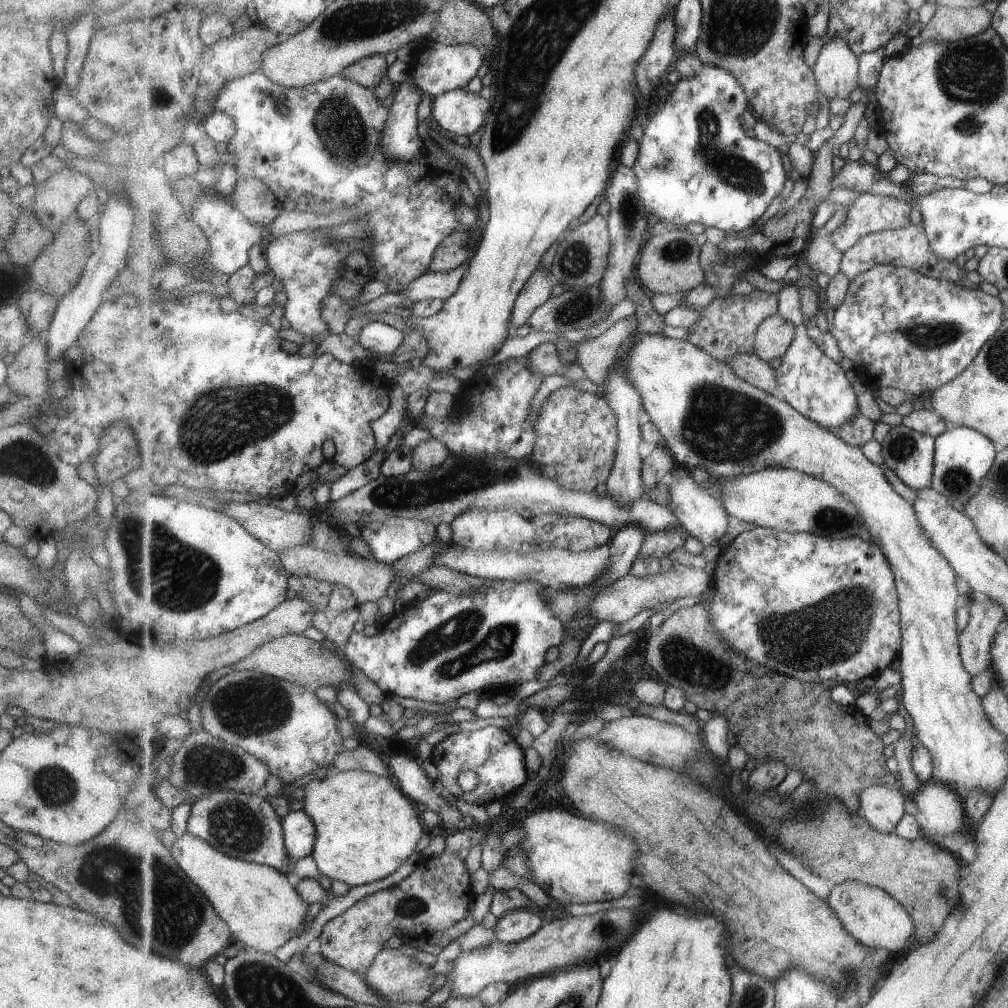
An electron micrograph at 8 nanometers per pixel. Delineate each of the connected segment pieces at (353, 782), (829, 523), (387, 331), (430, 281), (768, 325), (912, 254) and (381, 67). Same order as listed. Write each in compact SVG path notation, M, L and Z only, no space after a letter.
M334 766L322 780L310 780L304 790L303 810L317 827L317 840L312 855L319 870L332 880L344 882L349 888L370 885L390 877L417 852L417 844L425 832L424 823L413 808L413 801L401 792L400 786L395 786L393 778L360 770L340 771Z
M765 467L750 475L722 480L721 497L732 520L754 522L759 527L771 527L792 533L811 533L827 538L858 537L867 529L852 500L825 480L787 467Z
M371 321L362 328L358 341L367 351L391 356L398 352L405 337L406 334L396 326Z
M463 263L449 272L431 271L414 280L401 294L415 302L435 299L446 301L459 290L461 281L469 269L470 264Z
M777 313L759 326L755 354L766 361L782 357L790 349L795 337L796 326Z
M911 222L905 228L868 234L852 246L851 250L843 253L842 273L851 281L877 265L905 267L934 279L966 283L965 275L961 274L955 262L949 262L934 253L923 223L915 225Z
M375 55L364 58L351 66L348 66L341 76L360 85L366 86L368 89L375 89L379 86L387 74L387 60L383 55Z

